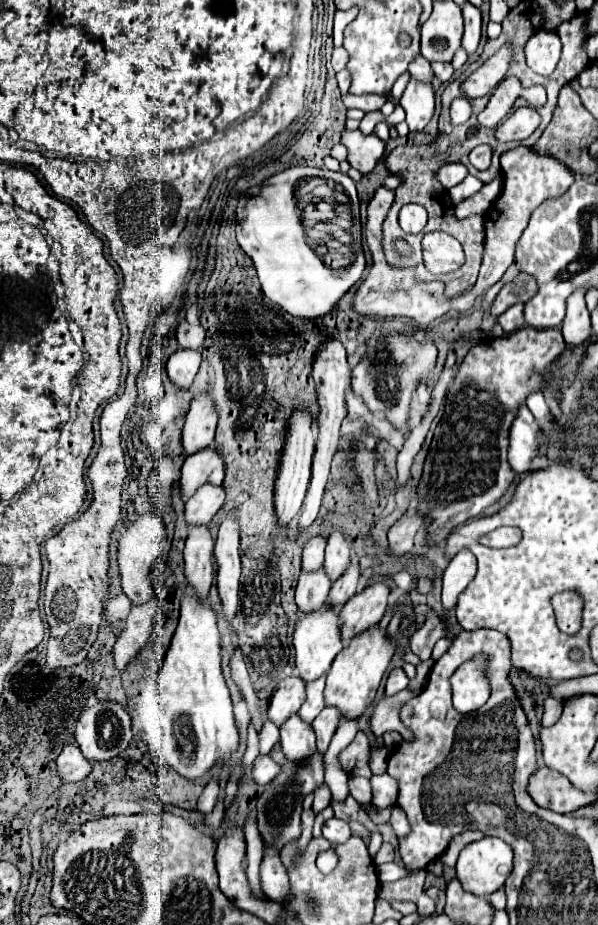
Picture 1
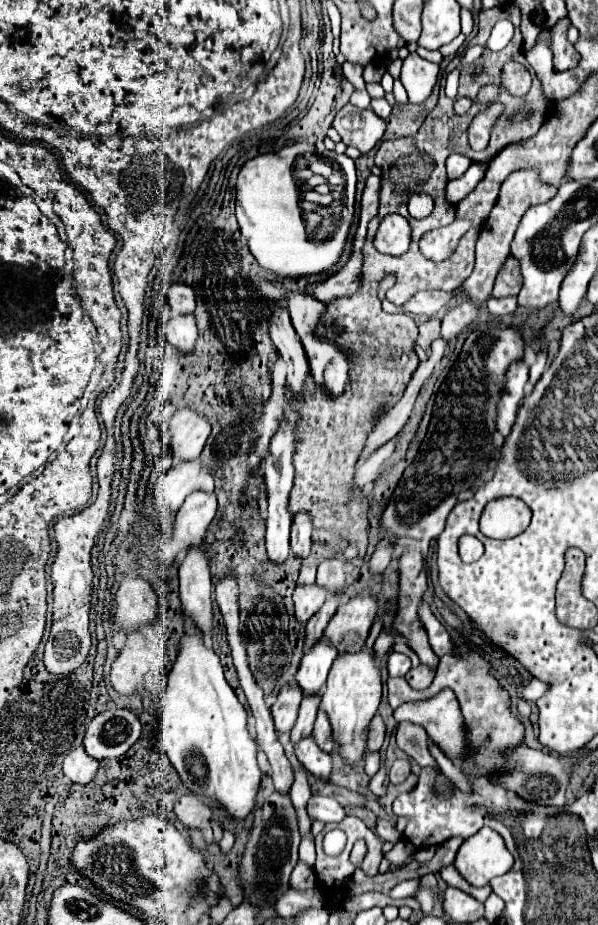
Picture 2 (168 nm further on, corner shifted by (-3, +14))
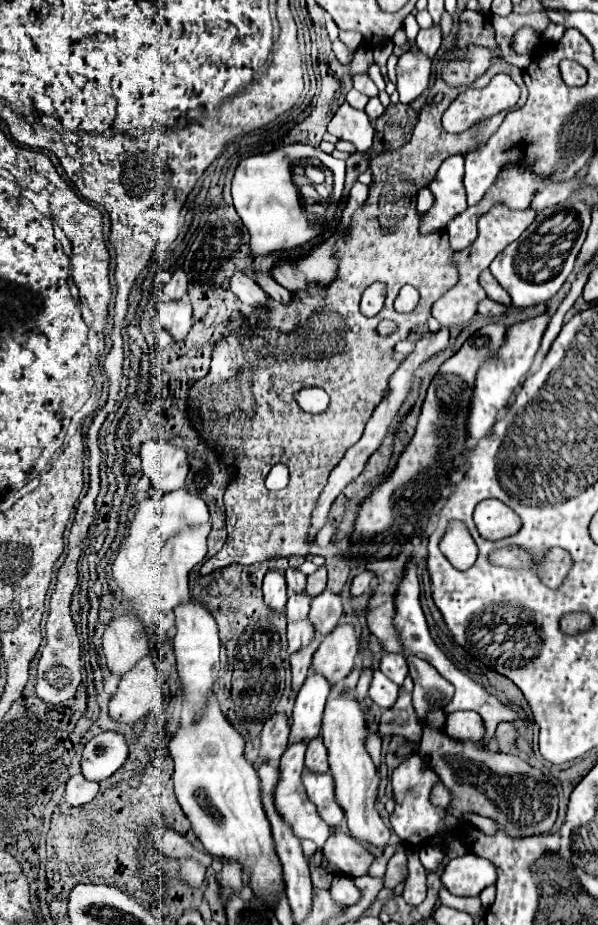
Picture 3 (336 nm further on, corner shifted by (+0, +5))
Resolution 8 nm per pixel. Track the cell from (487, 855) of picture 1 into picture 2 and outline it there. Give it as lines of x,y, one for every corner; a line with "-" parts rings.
481,828
475,836
461,844
453,866
469,884
479,888
487,886
491,878
509,872
513,856
495,830

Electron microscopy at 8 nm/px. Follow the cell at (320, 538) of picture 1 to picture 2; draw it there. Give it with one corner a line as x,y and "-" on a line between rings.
303,564
297,584
313,584
313,582
315,582
315,570
317,570
317,568
315,568
313,564

